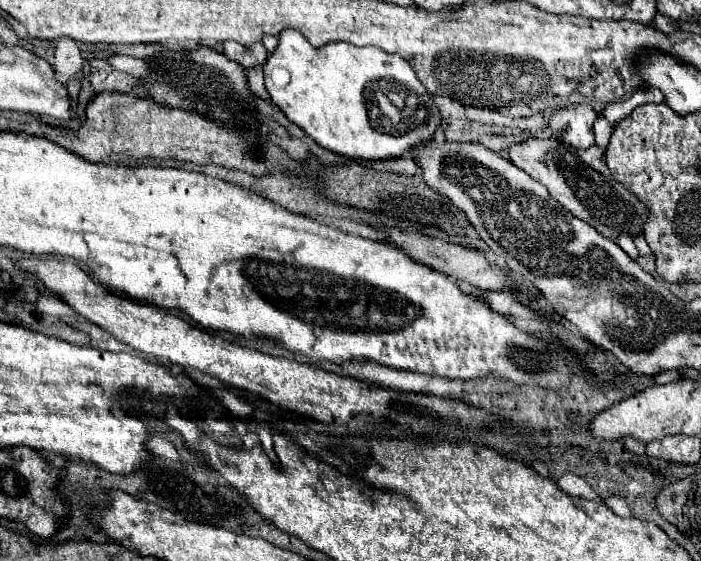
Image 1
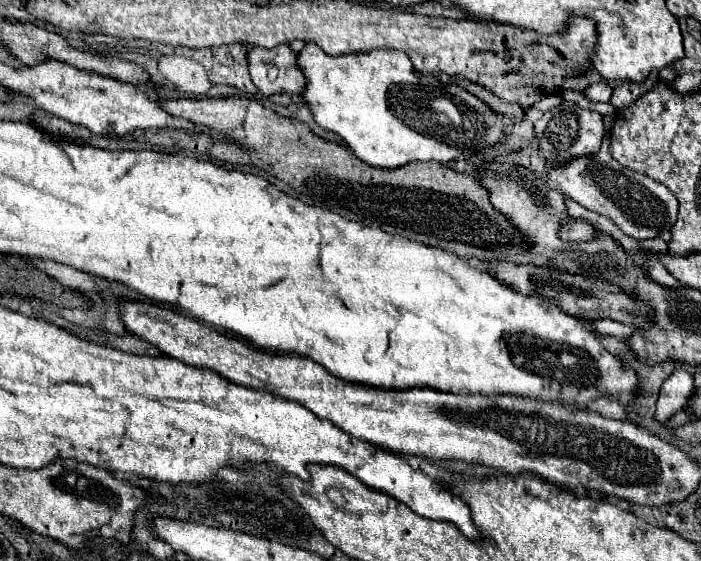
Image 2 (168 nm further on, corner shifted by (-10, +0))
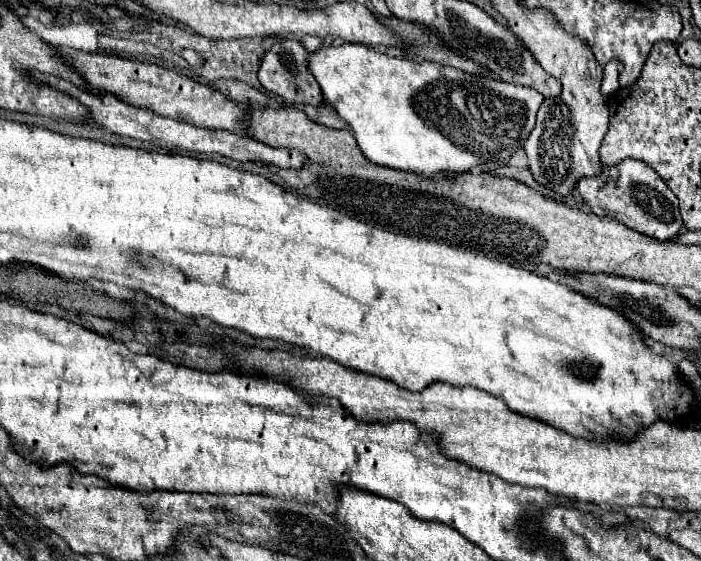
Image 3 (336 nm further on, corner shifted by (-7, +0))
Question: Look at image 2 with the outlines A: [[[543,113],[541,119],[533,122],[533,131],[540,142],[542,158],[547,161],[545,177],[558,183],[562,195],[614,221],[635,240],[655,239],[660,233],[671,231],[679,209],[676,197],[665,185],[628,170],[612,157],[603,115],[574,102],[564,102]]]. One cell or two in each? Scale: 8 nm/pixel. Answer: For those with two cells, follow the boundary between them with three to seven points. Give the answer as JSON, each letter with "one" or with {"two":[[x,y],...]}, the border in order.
{"A":{"two":[[606,135],[594,154],[572,157],[560,164],[551,164],[546,167]]}}

